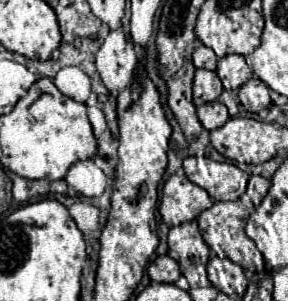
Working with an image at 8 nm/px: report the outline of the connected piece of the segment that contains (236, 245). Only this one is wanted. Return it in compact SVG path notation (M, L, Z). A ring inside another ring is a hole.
M250 176L248 190L242 198L238 198L236 202L216 202L214 206L210 206L208 210L204 210L198 216L198 226L200 226L202 238L210 246L210 250L216 252L216 256L228 258L228 260L240 264L244 270L250 270L250 272L265 270L264 258L256 248L256 244L246 236L244 226L246 226L248 216L260 206L260 202L262 202L262 198L266 196L268 190L270 190L270 180L266 180L262 176Z

